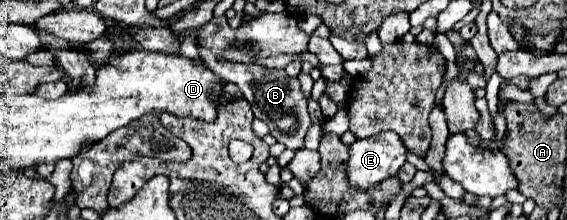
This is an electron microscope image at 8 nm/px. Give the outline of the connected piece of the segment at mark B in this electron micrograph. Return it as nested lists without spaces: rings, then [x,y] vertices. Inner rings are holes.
[[[200,49],[200,59],[218,77],[238,85],[238,89],[250,103],[254,117],[268,125],[270,135],[278,143],[282,143],[286,149],[292,149],[294,153],[304,149],[304,137],[306,137],[312,121],[308,115],[308,97],[302,93],[300,81],[296,77],[286,75],[284,69],[266,69],[256,63],[230,63],[230,61],[214,55],[212,51],[202,51],[202,49]]]

